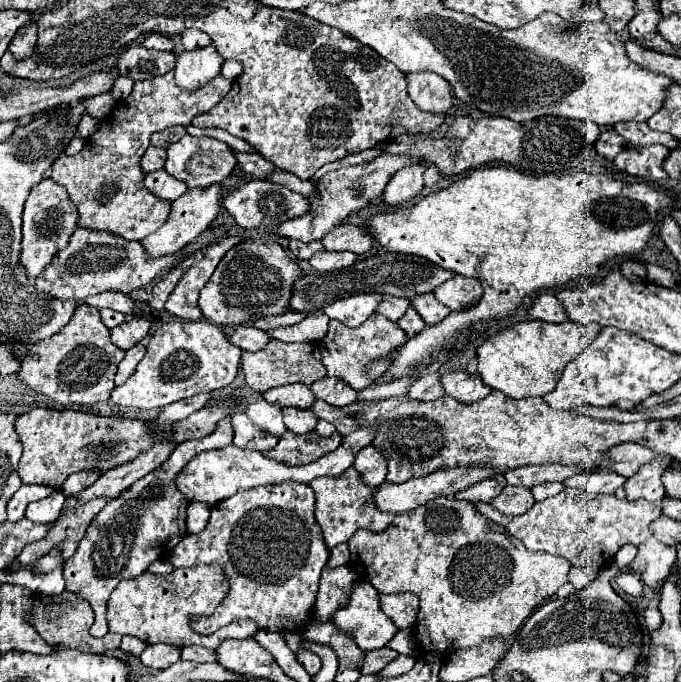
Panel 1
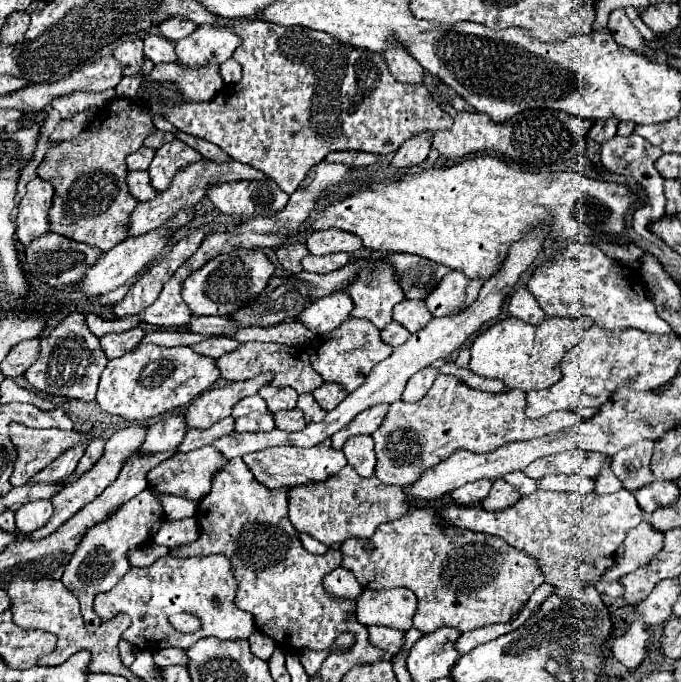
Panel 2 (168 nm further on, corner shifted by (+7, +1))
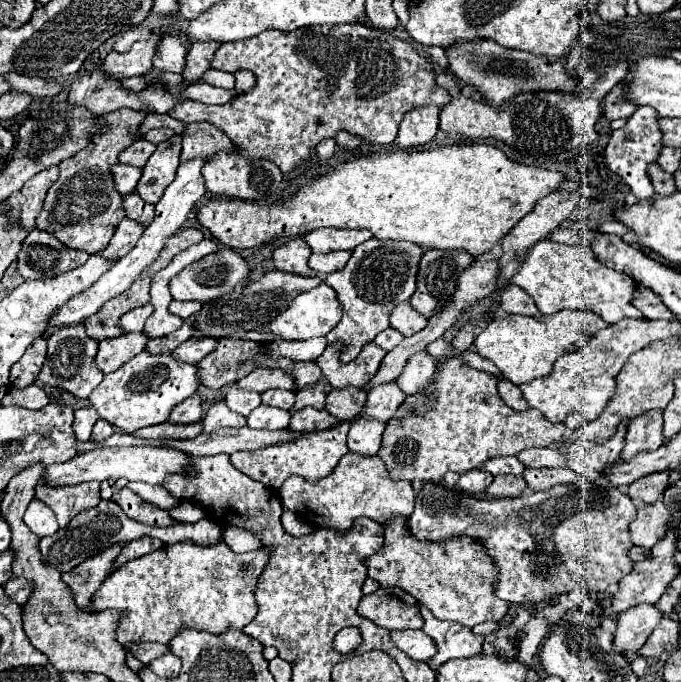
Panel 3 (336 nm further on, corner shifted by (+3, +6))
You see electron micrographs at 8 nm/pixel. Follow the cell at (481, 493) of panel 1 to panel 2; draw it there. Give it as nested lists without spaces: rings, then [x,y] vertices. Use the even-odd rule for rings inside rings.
[[[477,480],[477,482],[465,484],[457,490],[453,490],[451,498],[461,506],[479,506],[483,502],[483,498],[489,494],[491,486],[493,486],[491,480]]]

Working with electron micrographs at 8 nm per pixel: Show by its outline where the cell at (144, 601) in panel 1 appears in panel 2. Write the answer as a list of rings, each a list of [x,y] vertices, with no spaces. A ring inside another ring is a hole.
[[[221,554],[193,556],[193,558],[159,558],[147,568],[129,570],[115,588],[95,598],[95,612],[101,622],[115,618],[117,614],[129,614],[131,626],[123,632],[123,640],[131,642],[137,650],[155,652],[161,644],[175,648],[191,648],[199,638],[215,636],[223,640],[247,640],[255,632],[251,614],[235,608],[235,578],[231,564]],[[175,612],[191,612],[201,618],[203,626],[195,634],[181,634],[169,624],[169,616]]]

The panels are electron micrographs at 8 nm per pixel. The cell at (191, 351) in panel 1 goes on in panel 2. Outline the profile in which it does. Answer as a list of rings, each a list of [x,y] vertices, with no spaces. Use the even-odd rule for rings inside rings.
[[[143,344],[131,354],[109,360],[101,374],[95,400],[103,412],[119,414],[129,422],[145,422],[167,410],[181,408],[209,390],[221,376],[215,362],[215,358],[195,354],[191,346],[163,348],[157,344]]]

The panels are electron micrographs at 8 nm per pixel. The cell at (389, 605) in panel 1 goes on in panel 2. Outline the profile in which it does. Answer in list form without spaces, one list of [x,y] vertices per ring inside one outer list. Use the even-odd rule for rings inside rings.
[[[407,588],[393,590],[363,590],[357,598],[357,620],[365,626],[387,626],[395,630],[409,630],[417,608],[417,598]]]

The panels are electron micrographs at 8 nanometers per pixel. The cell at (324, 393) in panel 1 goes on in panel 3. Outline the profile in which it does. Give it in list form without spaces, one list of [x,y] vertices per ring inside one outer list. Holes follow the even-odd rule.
[[[345,387],[345,389],[335,389],[327,395],[325,409],[339,421],[351,421],[363,411],[365,401],[367,401],[367,393],[363,389]]]

